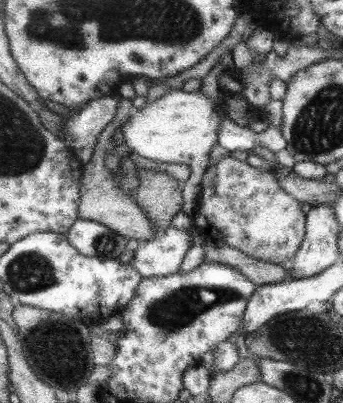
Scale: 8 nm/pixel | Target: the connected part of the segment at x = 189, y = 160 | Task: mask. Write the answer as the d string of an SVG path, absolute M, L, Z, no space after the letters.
M170 90L156 100L141 105L131 117L123 123L121 134L123 143L141 157L161 163L181 163L189 167L190 175L183 185L183 213L191 218L198 206L201 193L203 172L207 169L207 159L211 147L217 144L219 117L226 116L225 101L209 100L202 92L183 92Z

